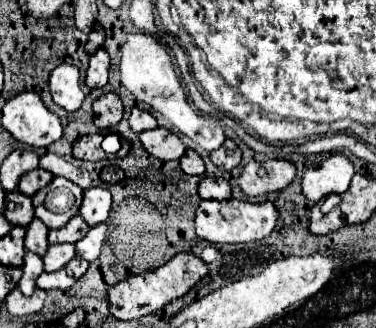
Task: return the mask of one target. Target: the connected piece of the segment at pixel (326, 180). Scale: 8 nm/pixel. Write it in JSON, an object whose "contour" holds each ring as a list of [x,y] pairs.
{"contour":[[[334,154],[316,168],[308,168],[302,176],[302,192],[308,200],[316,202],[328,192],[346,192],[354,176],[354,166],[346,156]]]}

